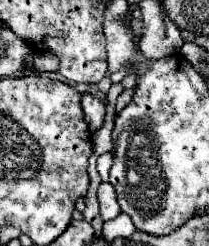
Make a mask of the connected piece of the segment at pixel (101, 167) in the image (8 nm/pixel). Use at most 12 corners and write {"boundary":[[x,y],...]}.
{"boundary":[[111,154],[97,158],[97,170],[103,180],[109,180]]}

